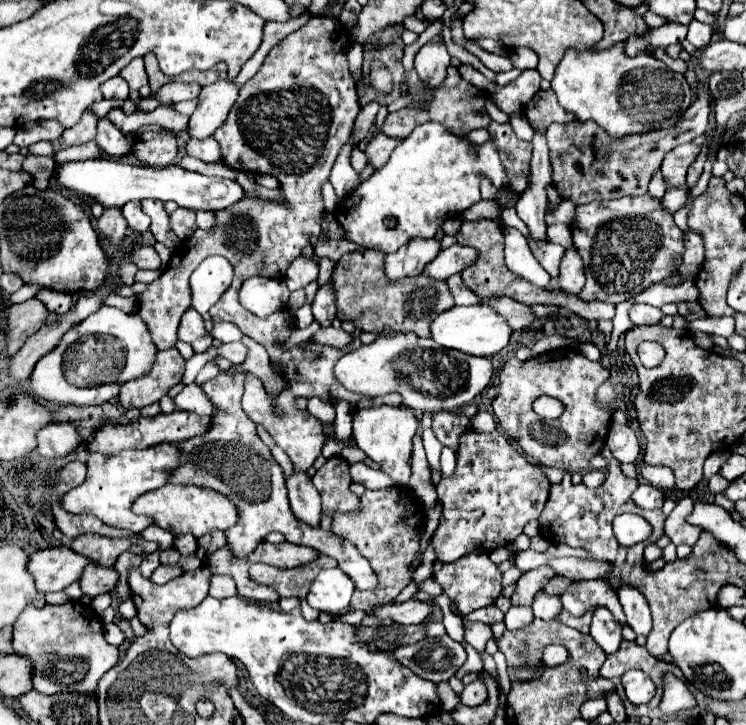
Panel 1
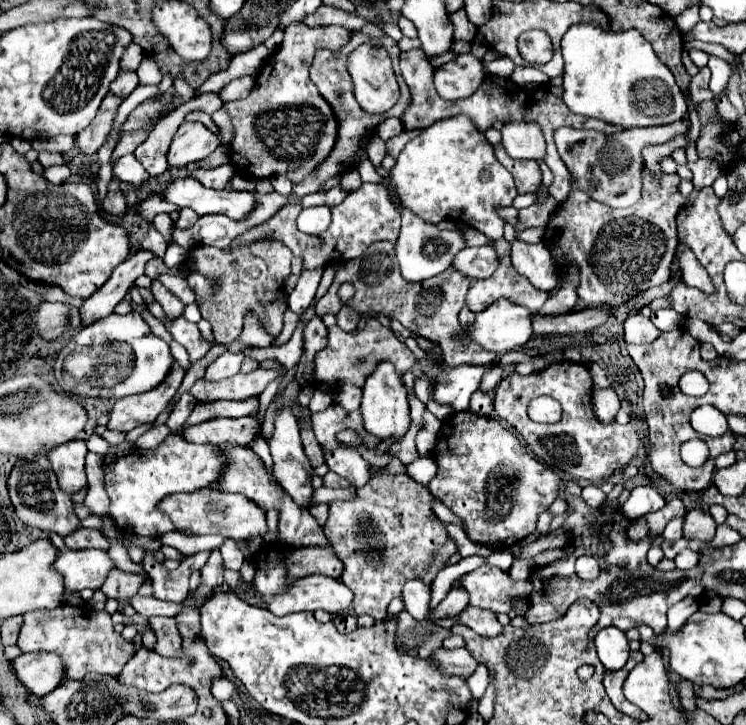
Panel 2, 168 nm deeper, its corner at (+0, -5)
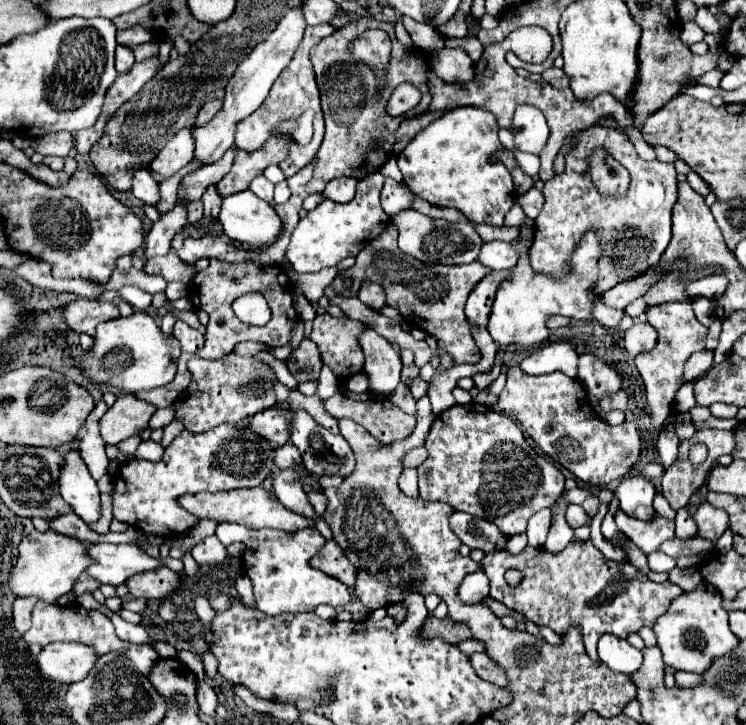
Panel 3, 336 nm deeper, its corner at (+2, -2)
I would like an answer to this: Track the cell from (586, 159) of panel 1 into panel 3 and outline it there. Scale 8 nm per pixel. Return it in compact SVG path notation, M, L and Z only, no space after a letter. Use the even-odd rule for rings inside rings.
M595 150L591 156L591 176L599 192L605 196L625 194L629 188L629 172L605 150Z

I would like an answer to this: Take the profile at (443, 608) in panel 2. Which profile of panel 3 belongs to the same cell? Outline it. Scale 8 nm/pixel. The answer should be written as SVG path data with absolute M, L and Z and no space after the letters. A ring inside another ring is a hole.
M481 570L473 572L473 574L467 574L461 588L459 588L459 598L465 604L477 604L477 602L483 602L487 596L489 596L487 574L483 574Z

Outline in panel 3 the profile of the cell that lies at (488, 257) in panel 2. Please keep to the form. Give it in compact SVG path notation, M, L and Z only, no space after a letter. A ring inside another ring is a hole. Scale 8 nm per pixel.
M501 240L485 242L479 252L479 262L491 270L509 270L517 264L519 252L509 244Z

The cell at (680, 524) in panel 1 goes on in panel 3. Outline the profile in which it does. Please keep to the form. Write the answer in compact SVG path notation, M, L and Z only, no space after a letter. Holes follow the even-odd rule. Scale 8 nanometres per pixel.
M703 502L695 510L693 520L699 526L699 536L705 538L705 540L711 540L711 542L717 542L723 536L723 532L729 528L727 512L725 510L719 510L719 508L713 508L707 502Z

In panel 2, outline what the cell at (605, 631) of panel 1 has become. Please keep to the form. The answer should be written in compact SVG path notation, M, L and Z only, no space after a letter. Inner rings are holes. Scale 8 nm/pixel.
M617 627L601 629L595 637L595 647L601 663L605 665L605 669L611 669L611 671L621 669L621 665L625 665L629 657L629 641L625 633L619 631Z

